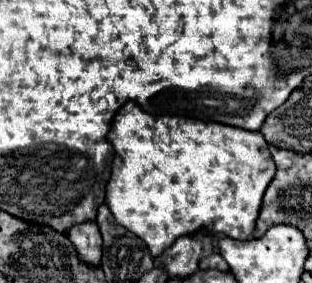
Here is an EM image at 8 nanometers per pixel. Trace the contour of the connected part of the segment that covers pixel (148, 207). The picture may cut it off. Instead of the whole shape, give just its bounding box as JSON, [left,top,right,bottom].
[106,102,276,258]

